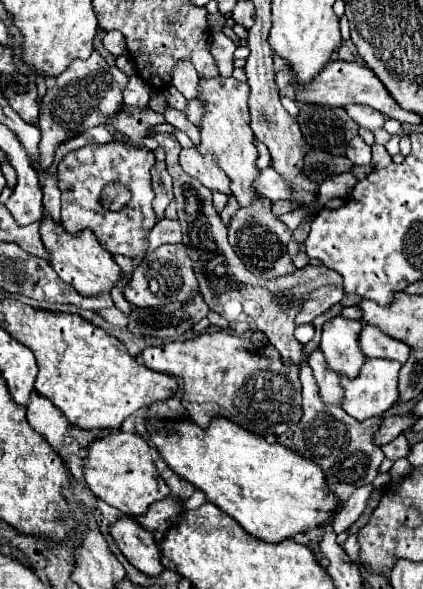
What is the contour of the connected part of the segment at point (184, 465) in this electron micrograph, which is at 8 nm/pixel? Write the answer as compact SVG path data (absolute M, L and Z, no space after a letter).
M212 417L208 429L202 429L194 421L182 419L176 421L176 431L160 433L148 419L146 427L164 463L204 491L210 503L234 517L256 539L278 543L326 523L338 509L338 499L326 489L324 473L316 463L280 443L268 443L234 421Z

